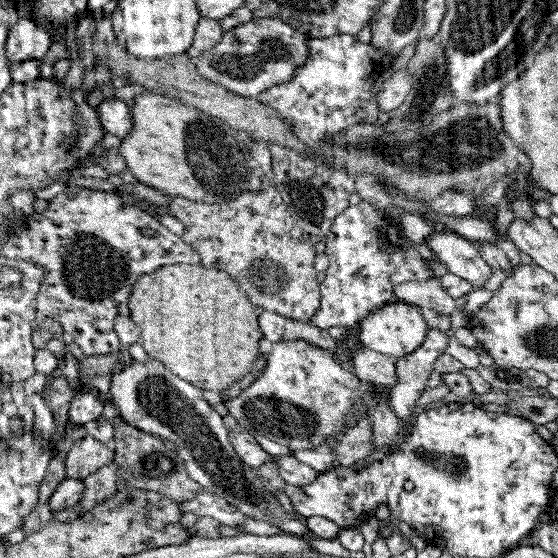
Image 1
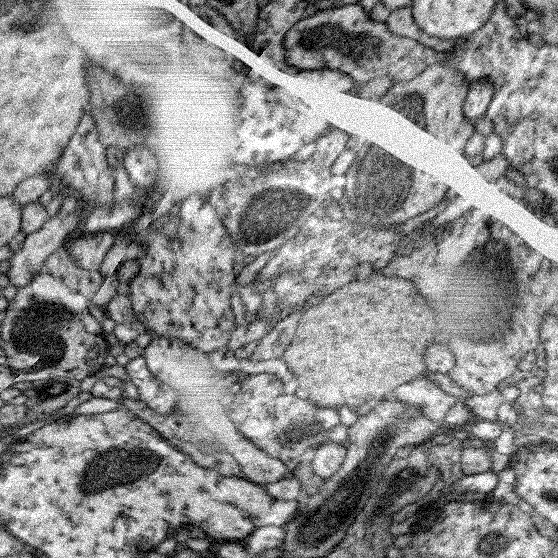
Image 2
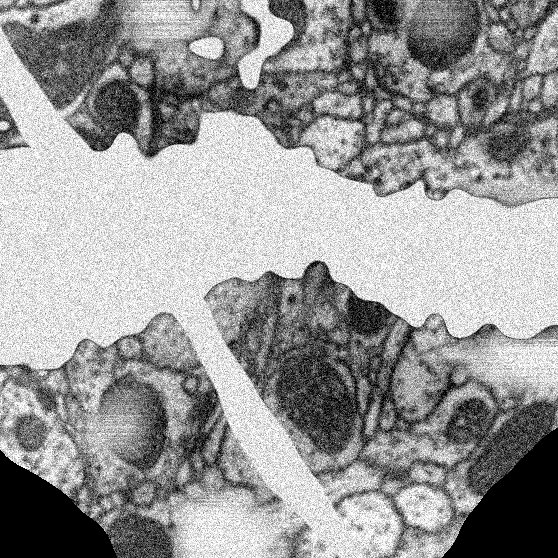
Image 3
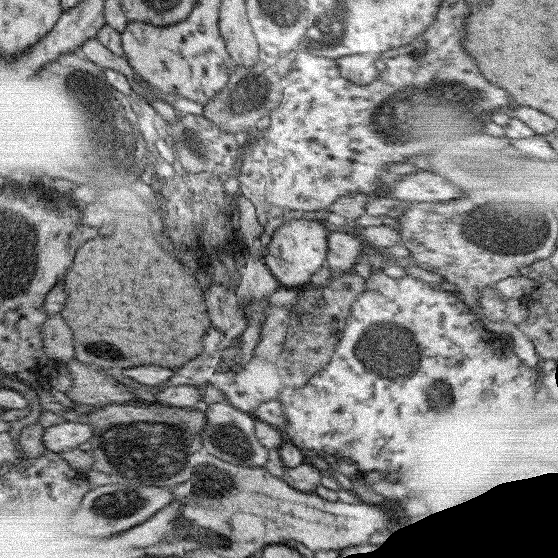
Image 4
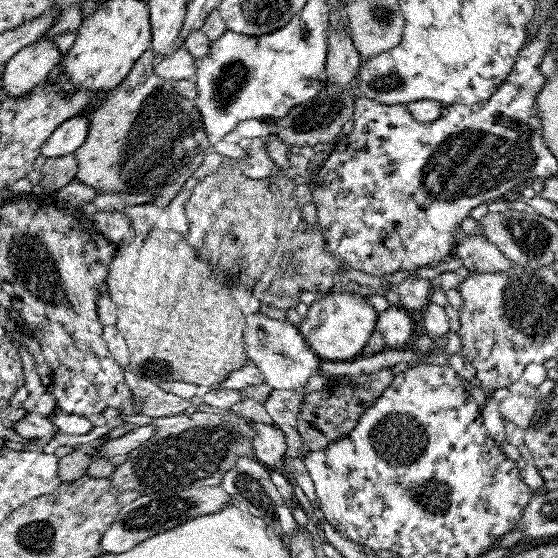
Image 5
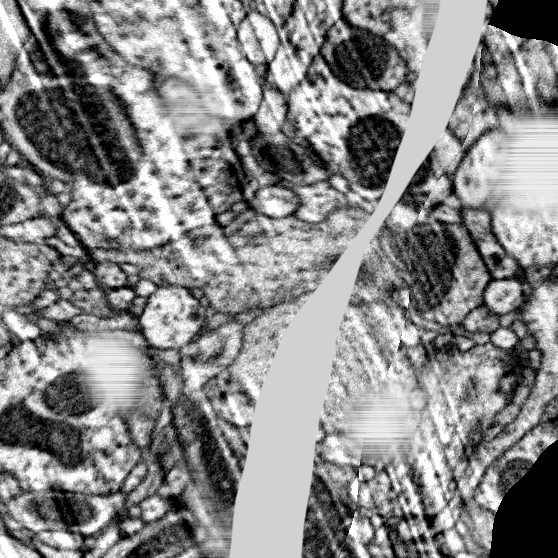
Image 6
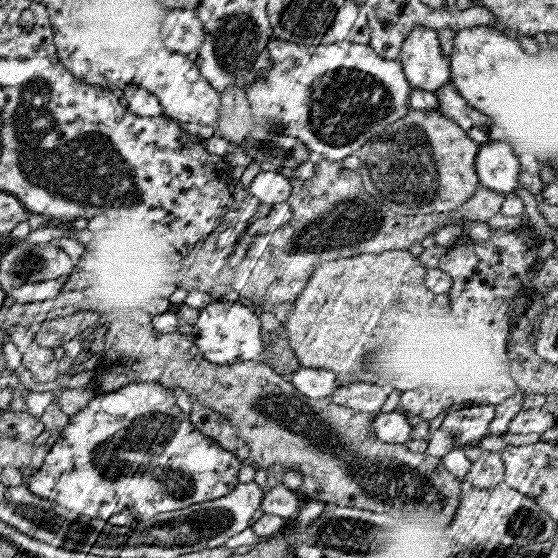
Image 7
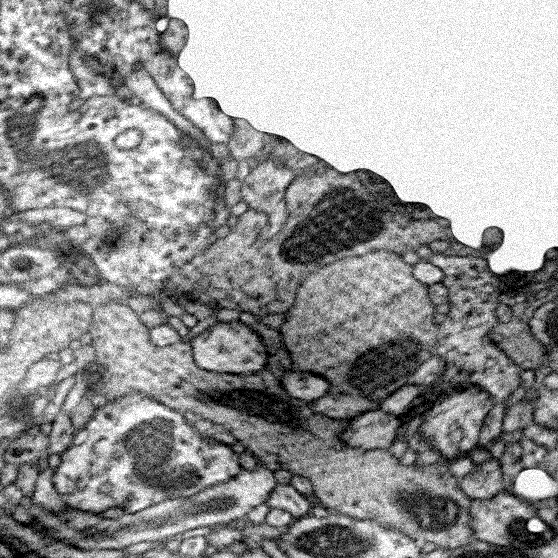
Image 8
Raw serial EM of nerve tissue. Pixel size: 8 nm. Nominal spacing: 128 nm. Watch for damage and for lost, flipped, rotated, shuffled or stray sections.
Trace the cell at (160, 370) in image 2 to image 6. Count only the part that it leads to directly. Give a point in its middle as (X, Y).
(172, 318)

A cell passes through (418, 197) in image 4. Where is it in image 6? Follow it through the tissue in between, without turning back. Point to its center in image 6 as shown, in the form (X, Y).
(40, 228)

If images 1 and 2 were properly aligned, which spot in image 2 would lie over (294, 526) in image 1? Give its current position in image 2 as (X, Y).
(299, 542)

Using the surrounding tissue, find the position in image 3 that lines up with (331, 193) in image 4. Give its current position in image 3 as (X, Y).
(391, 145)

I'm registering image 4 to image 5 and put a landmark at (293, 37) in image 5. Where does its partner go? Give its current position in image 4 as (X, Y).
(190, 26)

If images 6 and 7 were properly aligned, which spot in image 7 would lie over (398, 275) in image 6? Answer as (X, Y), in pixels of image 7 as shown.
(385, 212)

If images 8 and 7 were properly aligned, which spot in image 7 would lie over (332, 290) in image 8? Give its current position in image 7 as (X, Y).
(335, 286)

